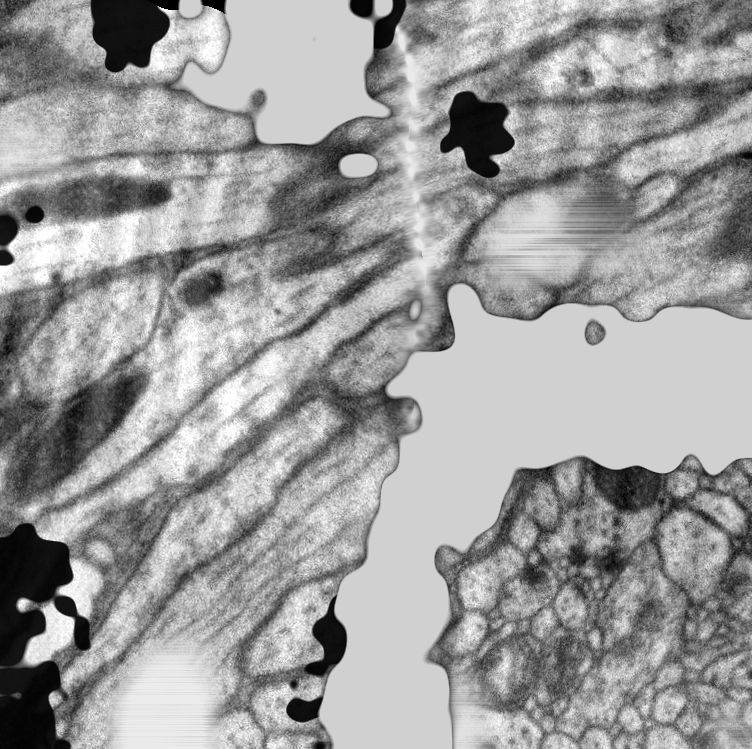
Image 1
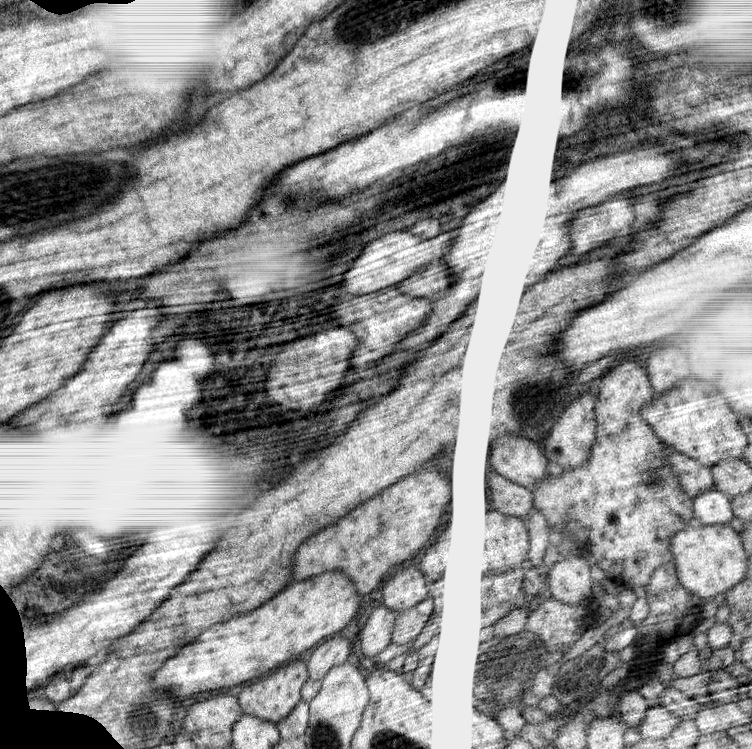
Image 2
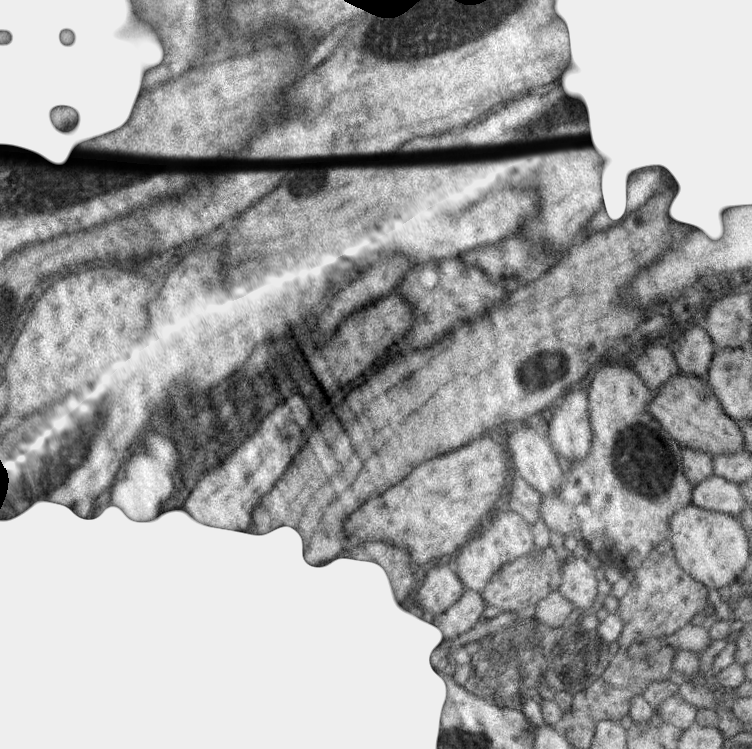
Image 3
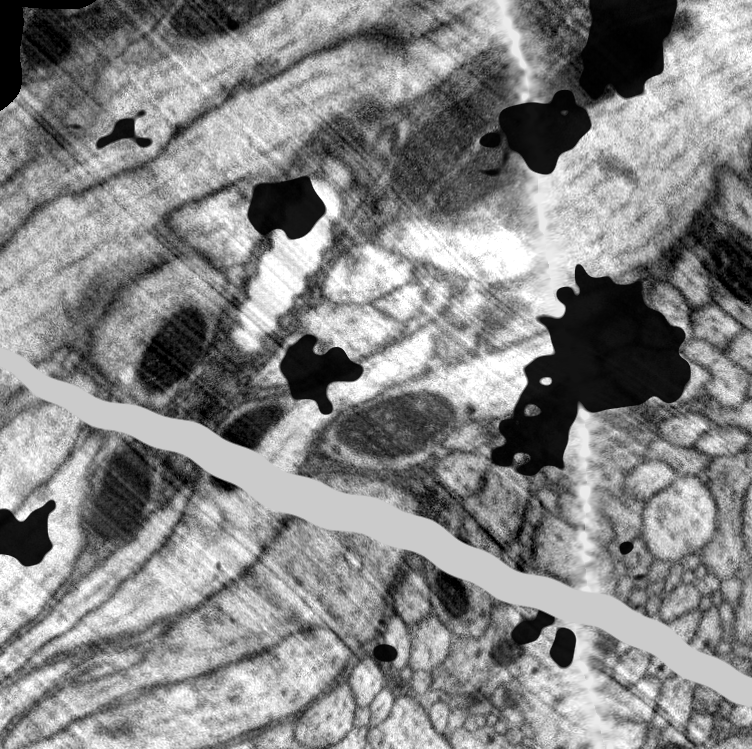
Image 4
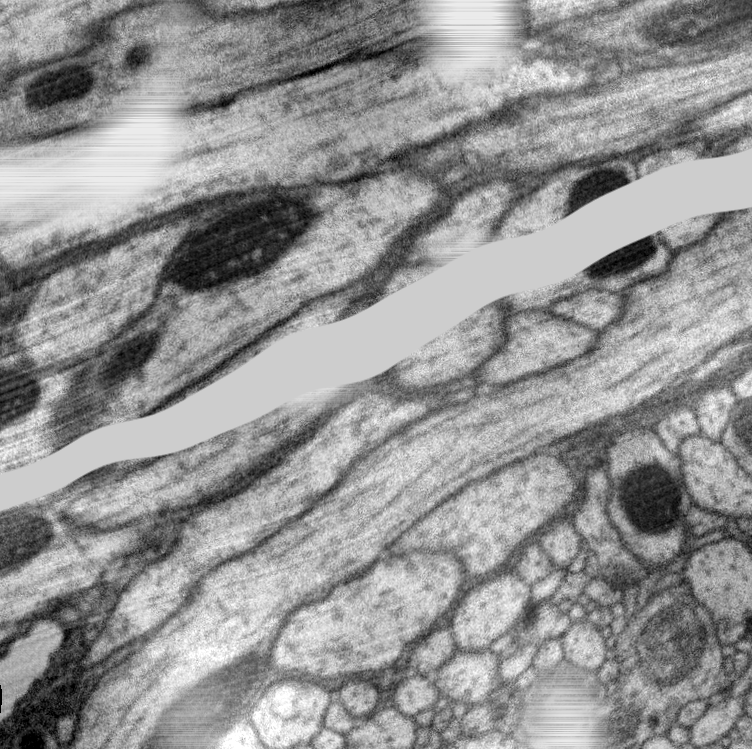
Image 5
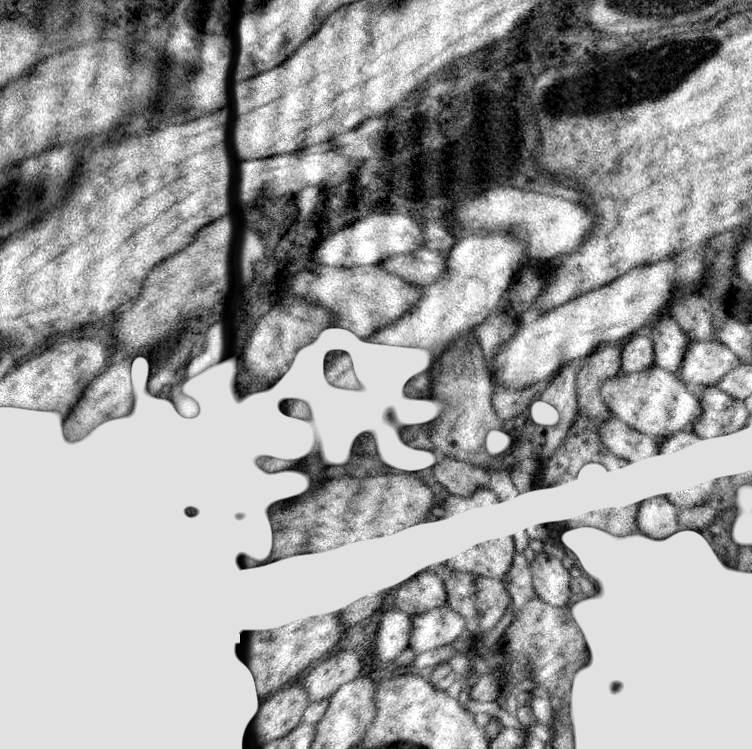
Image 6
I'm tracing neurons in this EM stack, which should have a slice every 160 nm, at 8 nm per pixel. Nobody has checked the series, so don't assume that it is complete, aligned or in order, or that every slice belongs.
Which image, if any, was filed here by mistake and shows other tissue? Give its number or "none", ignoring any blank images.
none

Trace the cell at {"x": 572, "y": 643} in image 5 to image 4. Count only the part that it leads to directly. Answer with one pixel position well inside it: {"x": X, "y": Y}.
{"x": 554, "y": 549}

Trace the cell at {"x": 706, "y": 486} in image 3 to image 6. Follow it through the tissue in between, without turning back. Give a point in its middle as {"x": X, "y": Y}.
{"x": 657, "y": 518}

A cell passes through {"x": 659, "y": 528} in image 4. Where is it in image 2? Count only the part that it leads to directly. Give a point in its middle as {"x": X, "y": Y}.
{"x": 710, "y": 560}

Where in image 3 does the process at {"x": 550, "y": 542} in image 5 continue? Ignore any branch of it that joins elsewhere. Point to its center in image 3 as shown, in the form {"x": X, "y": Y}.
{"x": 534, "y": 456}

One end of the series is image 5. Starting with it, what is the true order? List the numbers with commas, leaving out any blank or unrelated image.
5, 1, 3, 2, 6, 4

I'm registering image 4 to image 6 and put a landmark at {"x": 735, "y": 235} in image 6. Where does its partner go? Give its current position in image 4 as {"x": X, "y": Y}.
{"x": 740, "y": 211}

